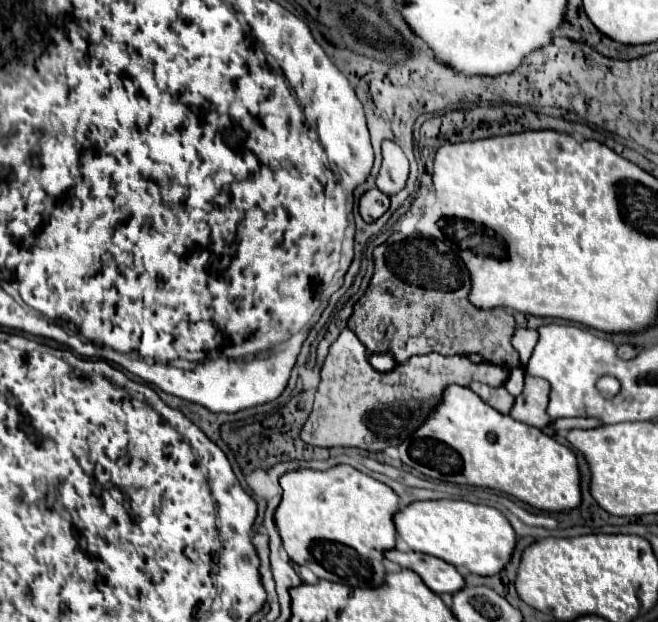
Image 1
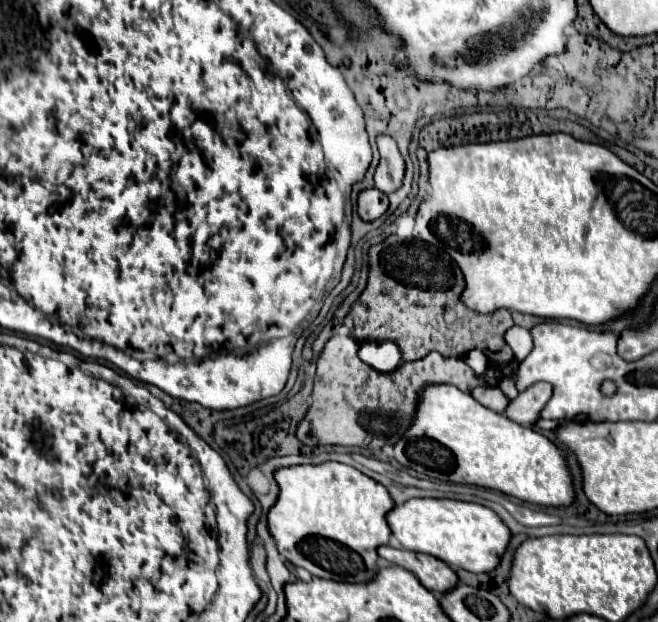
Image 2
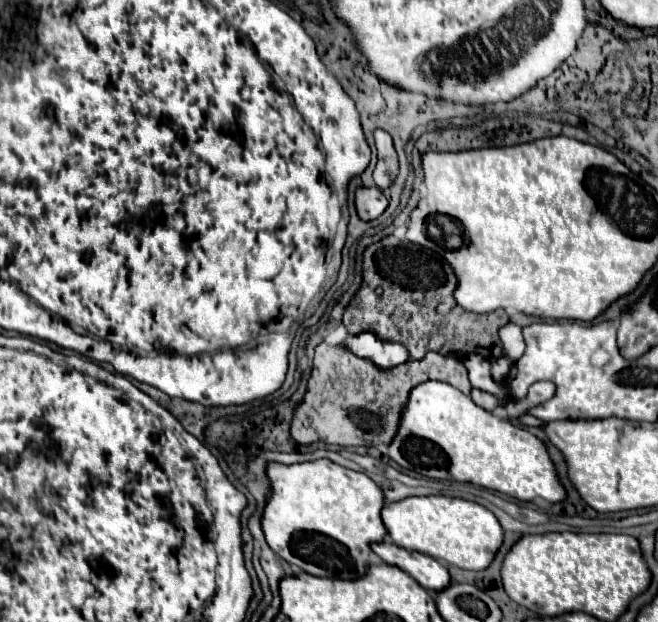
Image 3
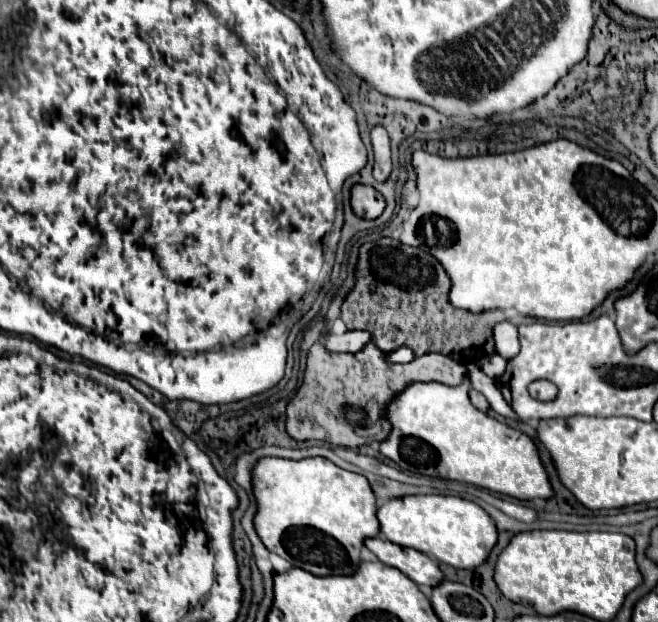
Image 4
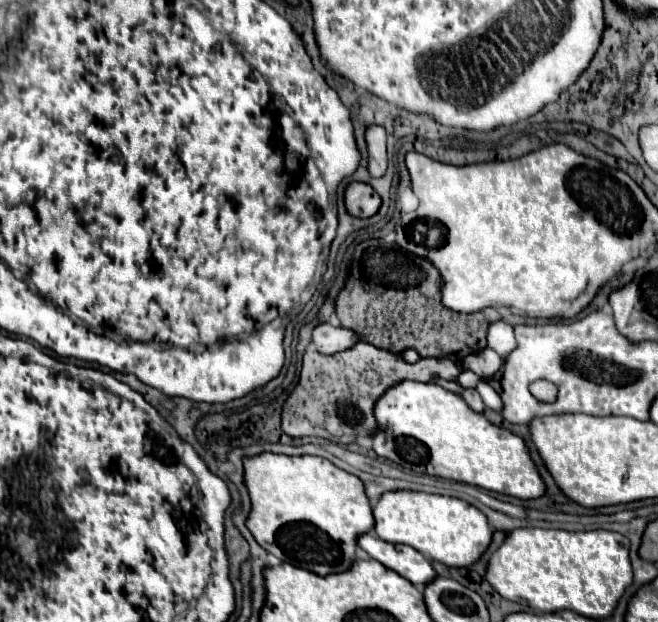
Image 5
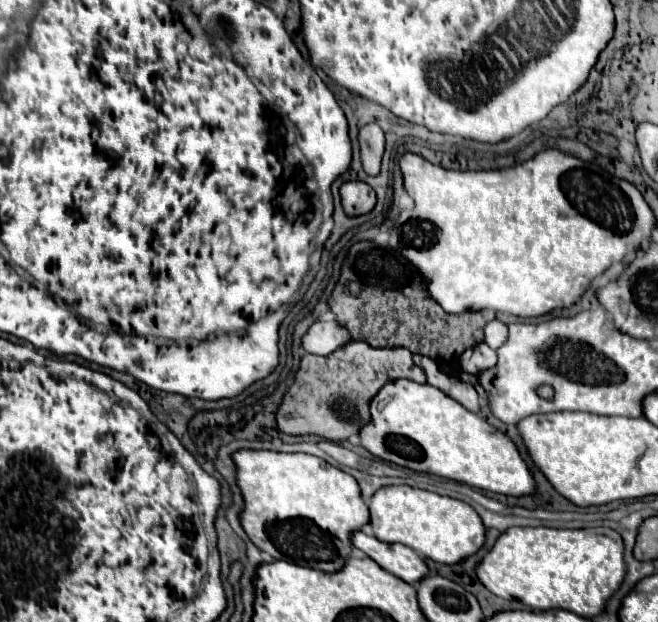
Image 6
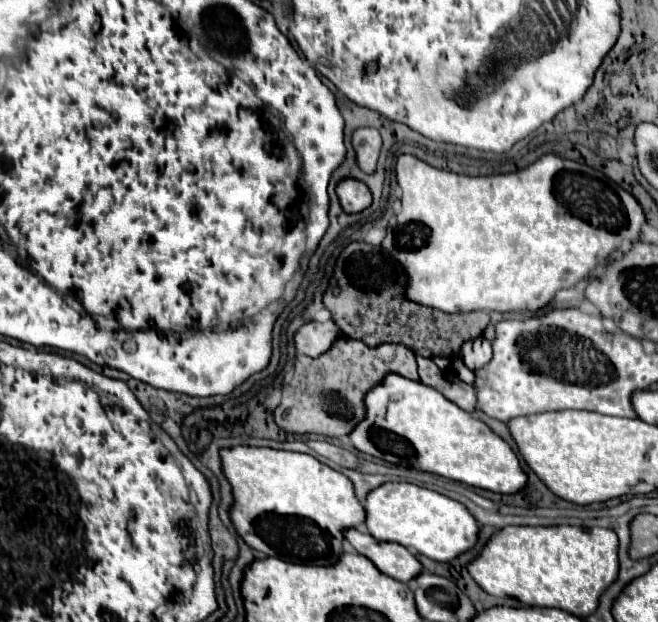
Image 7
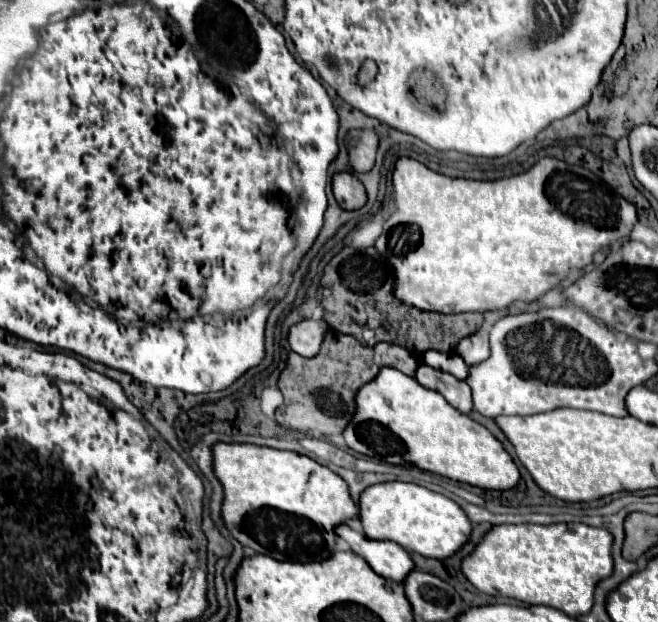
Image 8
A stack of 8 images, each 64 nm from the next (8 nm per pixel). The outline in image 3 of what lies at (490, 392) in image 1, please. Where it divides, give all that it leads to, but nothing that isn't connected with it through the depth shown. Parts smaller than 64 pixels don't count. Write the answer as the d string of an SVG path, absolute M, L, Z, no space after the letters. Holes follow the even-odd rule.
M472 390L472 392L470 392L470 398L472 398L480 408L484 408L484 410L494 410L494 408L498 408L498 400L496 400L494 396L482 392L482 390Z

